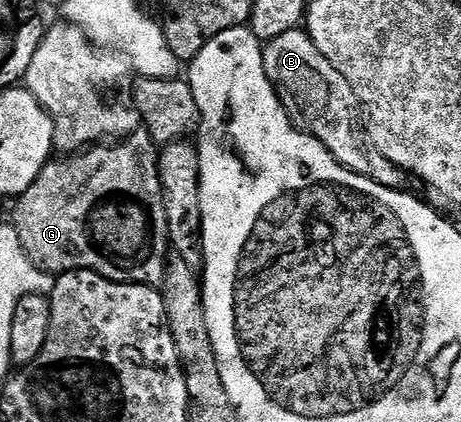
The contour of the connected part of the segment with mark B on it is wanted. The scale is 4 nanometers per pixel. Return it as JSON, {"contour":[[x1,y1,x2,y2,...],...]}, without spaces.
{"contour":[[298,27,266,42,263,62,287,114,304,133,316,137,345,168,372,177,390,189,398,189,404,184,403,170,381,155,371,141,353,87,349,87,349,79,345,79,345,75,341,75,341,71,317,51,306,31]]}

